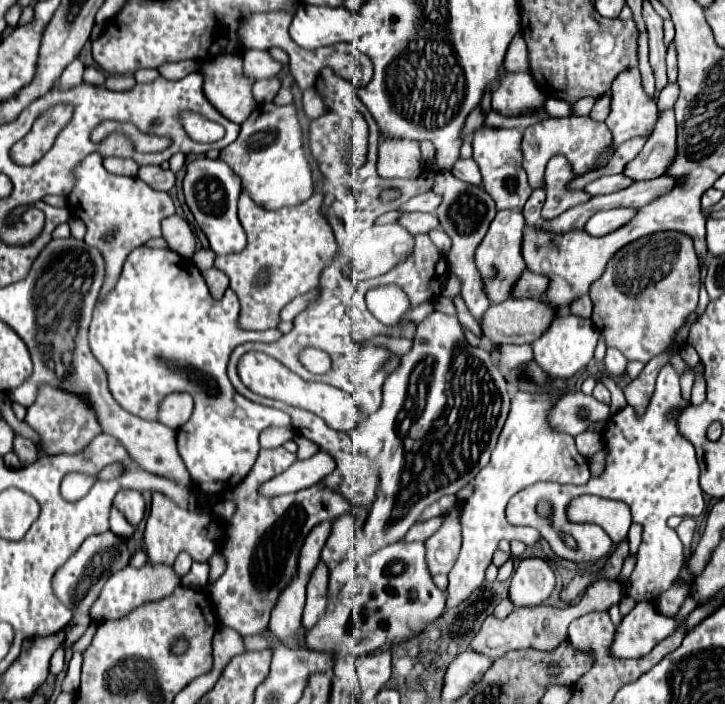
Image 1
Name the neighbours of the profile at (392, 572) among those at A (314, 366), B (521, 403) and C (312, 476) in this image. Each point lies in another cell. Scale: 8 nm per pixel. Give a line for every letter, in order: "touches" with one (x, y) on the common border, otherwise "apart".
A: apart
B: touches (446, 599)
C: apart

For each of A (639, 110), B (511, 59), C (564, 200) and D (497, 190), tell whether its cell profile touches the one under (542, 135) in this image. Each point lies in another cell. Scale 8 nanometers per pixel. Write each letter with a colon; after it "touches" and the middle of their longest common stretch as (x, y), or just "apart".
A: touches (610, 132)
B: apart
C: touches (568, 162)
D: touches (521, 161)

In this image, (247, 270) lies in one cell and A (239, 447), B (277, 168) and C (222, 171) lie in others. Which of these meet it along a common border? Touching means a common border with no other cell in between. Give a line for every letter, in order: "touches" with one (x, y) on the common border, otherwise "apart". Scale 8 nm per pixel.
A: touches (239, 314)
B: touches (276, 209)
C: touches (242, 228)

